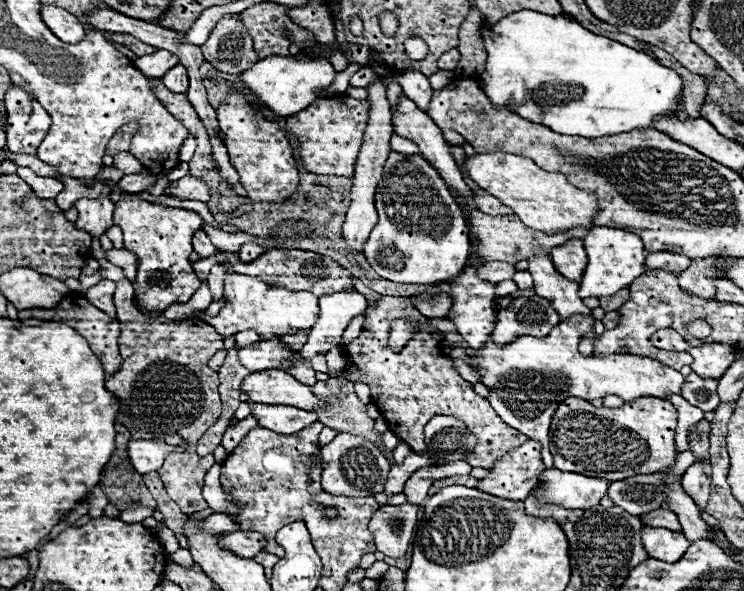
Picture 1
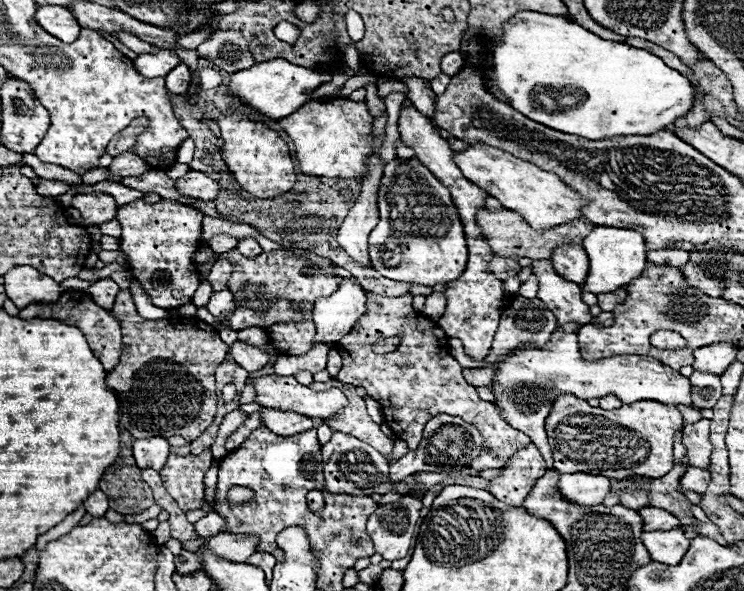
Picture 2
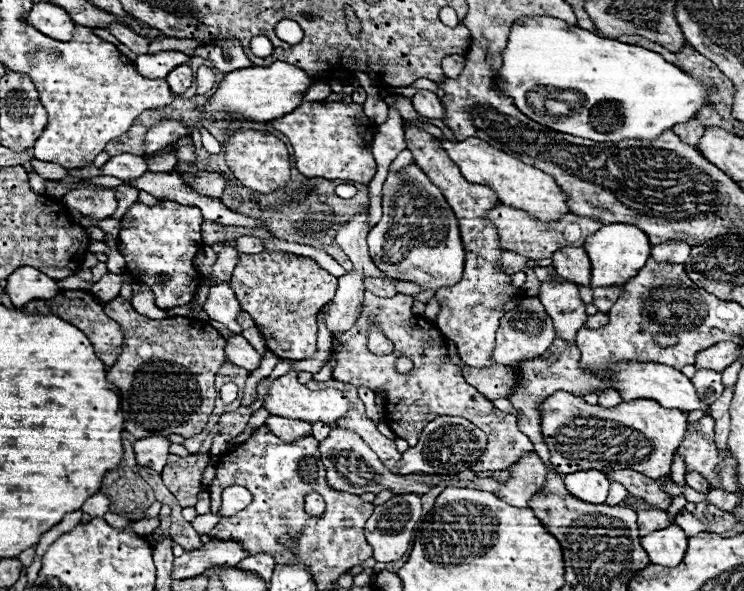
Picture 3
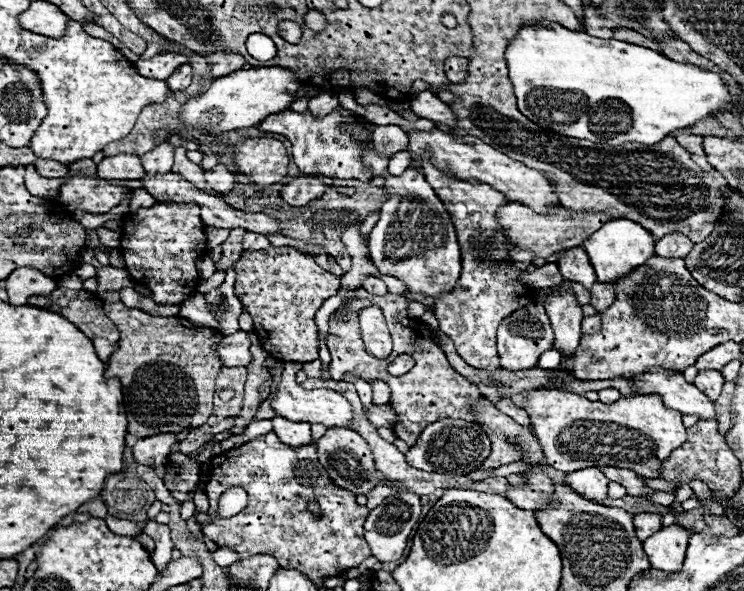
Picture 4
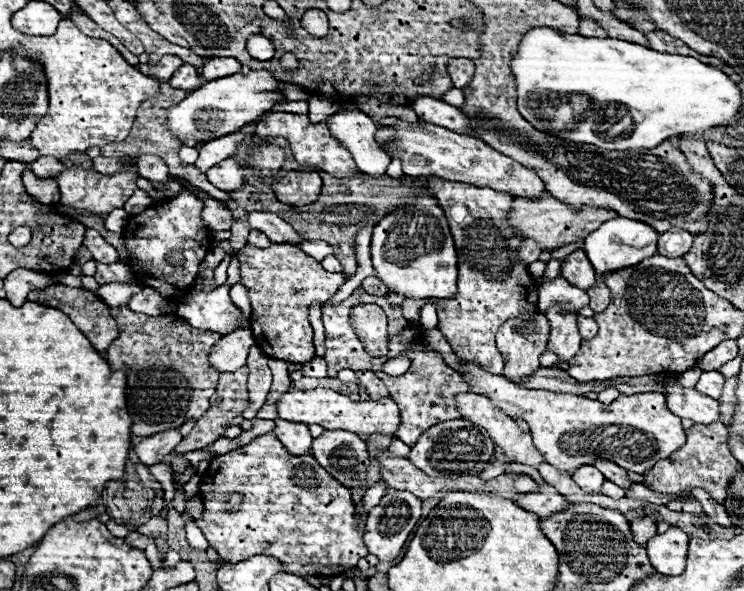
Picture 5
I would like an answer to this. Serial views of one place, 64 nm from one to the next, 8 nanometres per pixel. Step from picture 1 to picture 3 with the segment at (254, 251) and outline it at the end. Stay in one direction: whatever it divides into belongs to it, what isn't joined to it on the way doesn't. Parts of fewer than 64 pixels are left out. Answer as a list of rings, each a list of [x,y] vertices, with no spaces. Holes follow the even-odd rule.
[[[240,236],[238,238],[238,250],[242,254],[258,254],[264,250],[264,240],[256,236]]]

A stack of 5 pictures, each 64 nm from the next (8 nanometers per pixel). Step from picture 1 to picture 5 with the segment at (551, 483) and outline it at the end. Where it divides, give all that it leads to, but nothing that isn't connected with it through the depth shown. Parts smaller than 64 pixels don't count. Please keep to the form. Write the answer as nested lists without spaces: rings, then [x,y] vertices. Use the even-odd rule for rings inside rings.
[[[588,464],[572,470],[570,476],[572,476],[572,480],[574,480],[582,490],[586,490],[586,492],[600,492],[602,482],[606,480],[600,470],[596,470],[594,466],[588,466]]]

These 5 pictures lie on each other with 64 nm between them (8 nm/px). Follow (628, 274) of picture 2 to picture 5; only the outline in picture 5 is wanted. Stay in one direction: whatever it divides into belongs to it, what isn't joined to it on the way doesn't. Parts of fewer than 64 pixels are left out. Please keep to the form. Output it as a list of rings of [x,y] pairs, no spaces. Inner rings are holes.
[[[618,216],[614,220],[602,222],[602,226],[584,240],[584,252],[588,254],[596,274],[606,274],[606,272],[614,272],[626,266],[634,266],[642,262],[644,258],[654,256],[658,252],[656,240],[658,240],[658,232],[650,224]]]

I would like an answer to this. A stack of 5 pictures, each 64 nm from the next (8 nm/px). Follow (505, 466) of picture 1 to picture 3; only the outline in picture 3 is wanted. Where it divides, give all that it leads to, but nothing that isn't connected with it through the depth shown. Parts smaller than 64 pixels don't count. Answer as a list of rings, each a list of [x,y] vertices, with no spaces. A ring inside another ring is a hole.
[[[528,452],[516,464],[512,464],[512,478],[502,482],[496,494],[510,506],[528,508],[532,496],[546,484],[546,472],[548,468],[542,464],[536,452]]]

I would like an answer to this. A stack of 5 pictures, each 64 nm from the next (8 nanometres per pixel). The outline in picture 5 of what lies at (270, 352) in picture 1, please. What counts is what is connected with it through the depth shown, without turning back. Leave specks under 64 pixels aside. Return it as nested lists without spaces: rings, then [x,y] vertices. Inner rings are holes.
[[[248,328],[236,330],[234,334],[226,334],[226,338],[218,340],[214,350],[208,354],[208,362],[218,372],[234,372],[246,366],[250,346],[254,346],[252,332]]]

